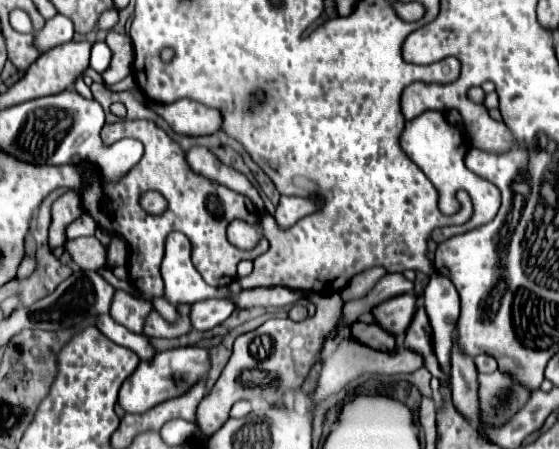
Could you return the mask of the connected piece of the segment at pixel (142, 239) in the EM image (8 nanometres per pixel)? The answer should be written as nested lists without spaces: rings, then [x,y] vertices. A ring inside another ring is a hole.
[[[122,120],[122,122],[106,124],[102,128],[102,142],[106,144],[114,144],[116,140],[120,140],[120,136],[130,136],[144,144],[142,160],[118,182],[106,180],[102,174],[98,174],[98,168],[94,164],[88,164],[90,176],[80,198],[82,198],[84,212],[88,212],[94,218],[98,228],[106,230],[110,236],[120,234],[128,242],[130,246],[128,278],[132,286],[138,290],[140,298],[152,300],[154,296],[164,294],[160,262],[164,258],[166,236],[174,230],[190,238],[192,264],[196,266],[204,282],[210,286],[229,286],[236,278],[236,264],[240,260],[254,260],[256,256],[268,250],[268,240],[260,240],[260,244],[254,250],[238,250],[228,242],[226,226],[232,220],[240,218],[250,224],[258,222],[260,216],[254,204],[246,196],[234,190],[230,192],[224,186],[218,186],[218,182],[210,182],[208,178],[202,178],[202,174],[194,174],[188,168],[180,144],[174,142],[152,120]],[[146,190],[158,190],[164,194],[164,198],[168,200],[168,210],[164,214],[152,216],[140,208],[138,198]]]

